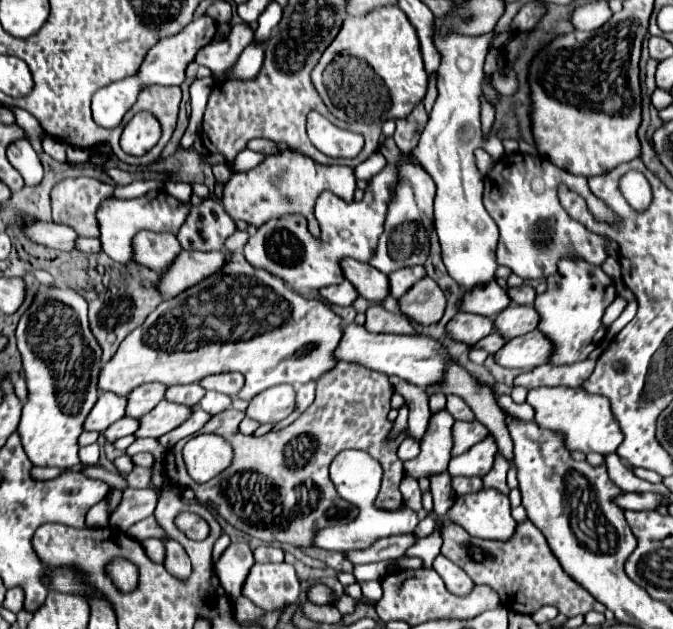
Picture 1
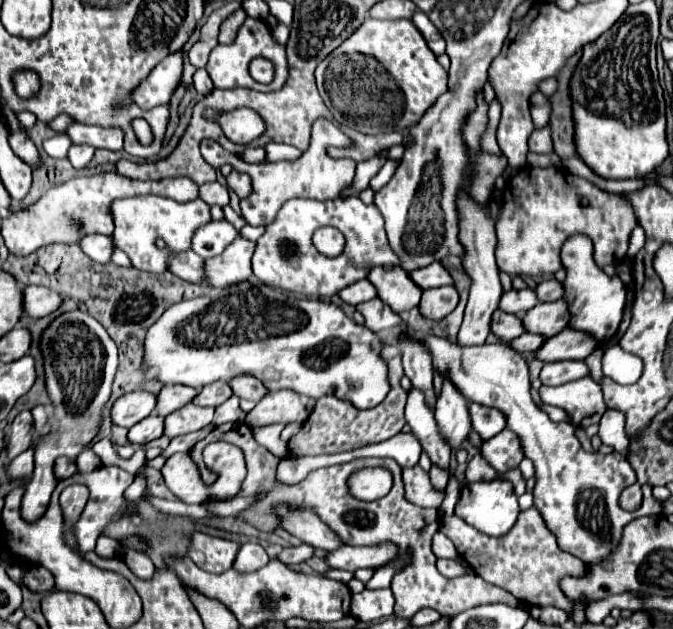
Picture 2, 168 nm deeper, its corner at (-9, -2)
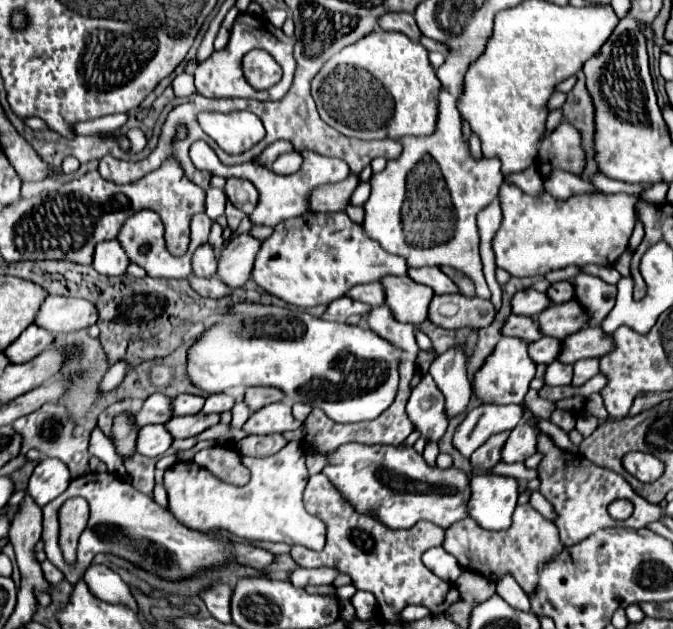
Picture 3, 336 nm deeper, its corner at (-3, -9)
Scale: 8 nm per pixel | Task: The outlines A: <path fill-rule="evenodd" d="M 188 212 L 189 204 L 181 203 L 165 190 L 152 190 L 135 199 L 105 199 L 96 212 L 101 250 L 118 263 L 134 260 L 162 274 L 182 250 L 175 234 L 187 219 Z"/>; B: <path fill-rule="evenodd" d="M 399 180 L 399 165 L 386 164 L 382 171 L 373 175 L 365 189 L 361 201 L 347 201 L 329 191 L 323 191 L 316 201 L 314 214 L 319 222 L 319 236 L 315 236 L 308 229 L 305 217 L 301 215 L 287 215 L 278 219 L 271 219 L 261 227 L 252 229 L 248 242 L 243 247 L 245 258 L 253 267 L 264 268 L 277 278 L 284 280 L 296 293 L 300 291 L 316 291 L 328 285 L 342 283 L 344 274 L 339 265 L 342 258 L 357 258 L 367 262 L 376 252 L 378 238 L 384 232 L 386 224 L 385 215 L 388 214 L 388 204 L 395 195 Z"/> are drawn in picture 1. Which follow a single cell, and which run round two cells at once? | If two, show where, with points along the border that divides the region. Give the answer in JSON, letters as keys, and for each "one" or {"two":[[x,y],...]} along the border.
{"A":{"two":[[174,234],[167,231],[140,230],[132,238],[133,259]]},"B":"one"}

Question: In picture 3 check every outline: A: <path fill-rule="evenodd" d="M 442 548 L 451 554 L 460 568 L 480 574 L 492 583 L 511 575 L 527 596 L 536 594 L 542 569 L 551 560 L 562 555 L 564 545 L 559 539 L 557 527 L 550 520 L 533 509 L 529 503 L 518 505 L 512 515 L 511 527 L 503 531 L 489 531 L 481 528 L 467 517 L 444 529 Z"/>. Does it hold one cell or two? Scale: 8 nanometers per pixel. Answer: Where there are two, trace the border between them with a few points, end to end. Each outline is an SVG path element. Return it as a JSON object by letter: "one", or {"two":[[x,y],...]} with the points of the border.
{"A":"one"}

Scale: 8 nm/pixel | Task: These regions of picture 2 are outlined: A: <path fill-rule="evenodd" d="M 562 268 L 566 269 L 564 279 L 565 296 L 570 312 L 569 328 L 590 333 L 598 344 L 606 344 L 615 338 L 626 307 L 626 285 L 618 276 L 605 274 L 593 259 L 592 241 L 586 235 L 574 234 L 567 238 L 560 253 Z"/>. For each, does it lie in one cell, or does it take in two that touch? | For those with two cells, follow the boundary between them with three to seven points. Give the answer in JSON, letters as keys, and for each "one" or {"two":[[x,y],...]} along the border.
{"A":"one"}

